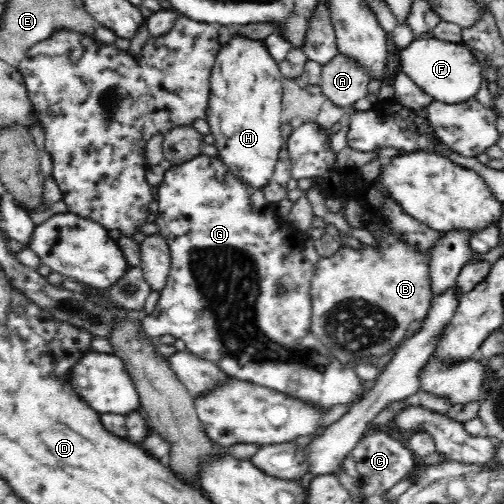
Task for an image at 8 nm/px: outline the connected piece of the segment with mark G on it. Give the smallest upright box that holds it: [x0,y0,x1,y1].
[140,153,370,414]

